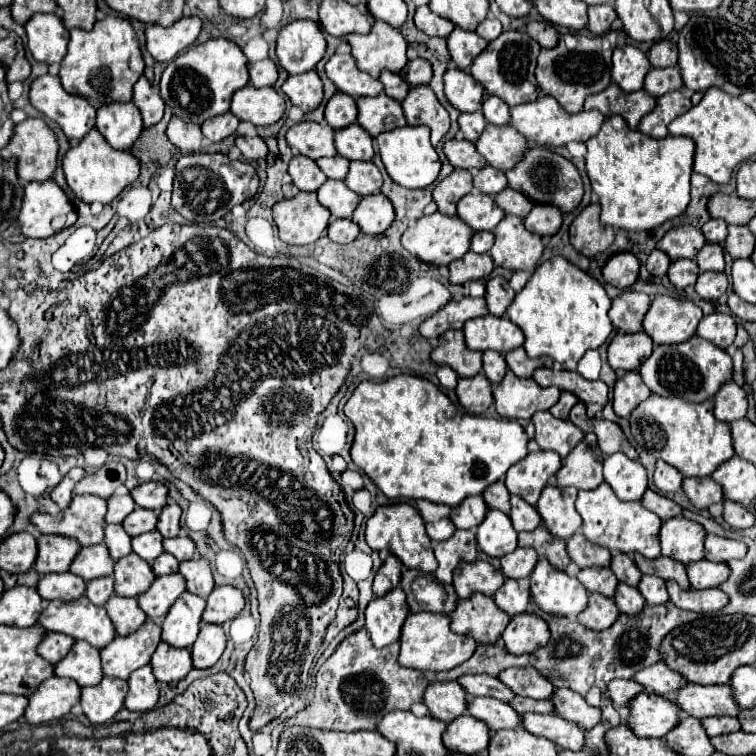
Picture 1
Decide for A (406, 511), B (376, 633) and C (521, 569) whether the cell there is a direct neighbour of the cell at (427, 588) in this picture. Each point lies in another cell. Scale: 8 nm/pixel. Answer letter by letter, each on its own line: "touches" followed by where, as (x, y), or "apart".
A: touches (419, 568)
B: touches (406, 598)
C: apart

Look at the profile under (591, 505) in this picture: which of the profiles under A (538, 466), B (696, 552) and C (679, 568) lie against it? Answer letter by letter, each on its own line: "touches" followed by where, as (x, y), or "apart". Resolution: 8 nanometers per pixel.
A: apart
B: touches (659, 539)
C: touches (645, 557)

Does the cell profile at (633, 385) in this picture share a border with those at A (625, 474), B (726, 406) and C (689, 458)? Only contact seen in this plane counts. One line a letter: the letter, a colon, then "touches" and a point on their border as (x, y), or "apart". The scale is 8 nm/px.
A: apart
B: apart
C: touches (638, 404)

